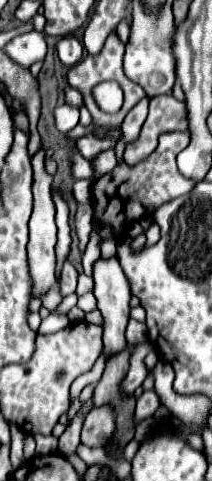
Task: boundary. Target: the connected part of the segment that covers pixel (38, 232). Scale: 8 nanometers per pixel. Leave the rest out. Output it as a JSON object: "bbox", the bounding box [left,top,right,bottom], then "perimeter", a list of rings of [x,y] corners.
{"bbox":[28,149,56,299],"perimeter":[[[40,149],[32,157],[32,169],[34,169],[34,211],[30,217],[30,241],[28,241],[28,271],[32,279],[32,297],[42,299],[44,291],[50,291],[56,285],[56,223],[54,223],[54,201],[50,195],[50,183],[52,175],[44,171],[44,149]]]}

